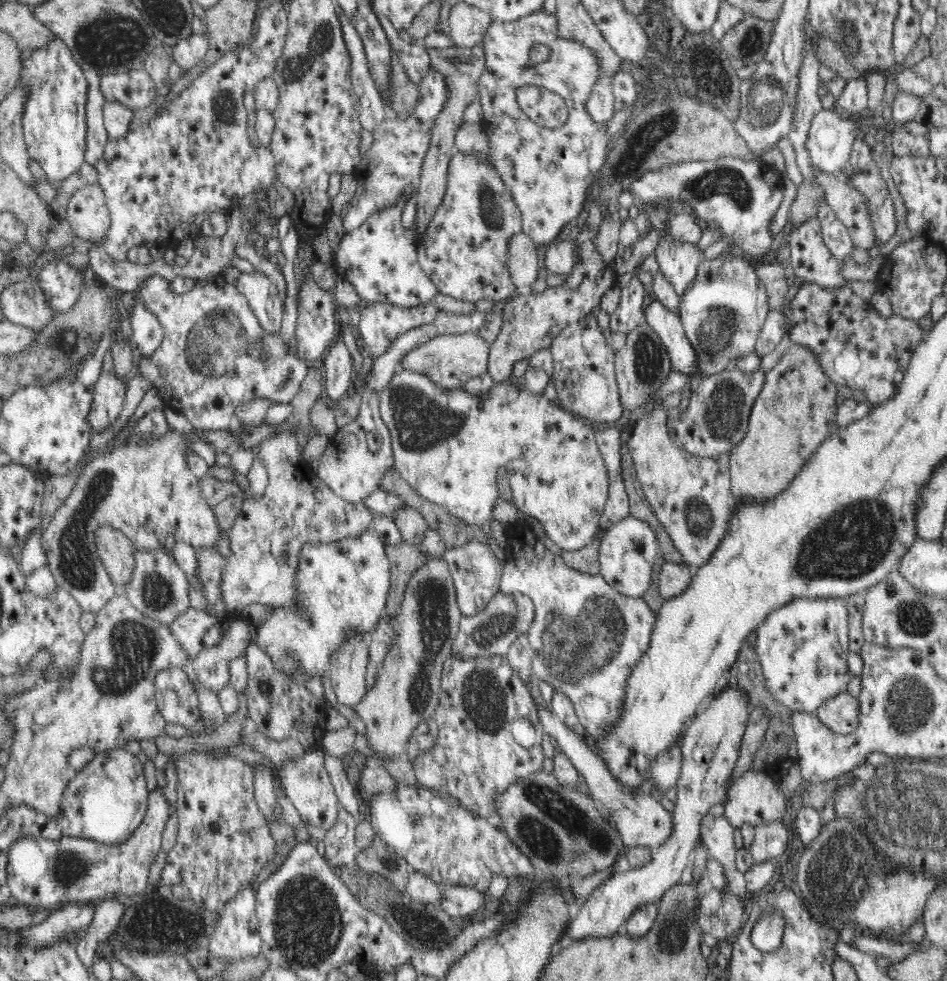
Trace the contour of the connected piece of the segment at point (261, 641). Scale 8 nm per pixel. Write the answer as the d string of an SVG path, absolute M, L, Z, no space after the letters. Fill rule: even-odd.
M371 527L359 535L352 535L348 538L340 539L339 541L327 542L327 543L308 543L303 546L302 554L300 554L299 569L295 572L295 582L297 582L297 602L303 606L303 613L298 613L296 607L275 607L273 611L266 617L264 622L256 622L251 625L251 642L256 646L259 646L264 652L268 653L272 660L281 666L279 662L280 658L286 658L287 656L293 656L297 660L297 666L301 672L307 674L307 678L310 676L317 676L322 678L324 674L328 673L330 666L330 660L332 660L332 652L336 648L342 646L342 642L348 638L348 632L363 632L363 634L370 635L370 632L376 628L380 616L383 616L386 610L387 596L390 590L390 563L384 553L384 542L382 538Z

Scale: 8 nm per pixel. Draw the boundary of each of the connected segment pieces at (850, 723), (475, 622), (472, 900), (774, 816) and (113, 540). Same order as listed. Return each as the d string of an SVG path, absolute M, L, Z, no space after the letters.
M842 690L840 694L824 701L815 713L830 732L848 736L857 730L859 724L859 700L848 691Z
M496 593L491 601L478 613L459 620L459 629L452 644L452 657L487 657L488 654L506 656L510 645L522 634L528 635L529 626L535 617L535 606L531 598L522 594L509 596Z
M447 883L438 884L440 889L440 906L448 915L453 918L466 918L466 916L474 916L474 912L484 904L484 894L480 891L466 885L448 885Z
M748 771L741 775L732 784L728 792L725 804L725 816L735 829L740 829L742 824L750 824L755 827L771 824L773 821L780 821L784 818L787 809L786 798L778 790L778 784L768 778L762 772Z
M106 525L97 531L96 551L119 591L126 582L130 582L134 568L134 550L131 539L120 534L120 531L112 530Z

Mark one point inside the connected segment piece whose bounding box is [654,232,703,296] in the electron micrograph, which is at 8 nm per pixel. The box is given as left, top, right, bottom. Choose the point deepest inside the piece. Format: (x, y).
(678, 262)

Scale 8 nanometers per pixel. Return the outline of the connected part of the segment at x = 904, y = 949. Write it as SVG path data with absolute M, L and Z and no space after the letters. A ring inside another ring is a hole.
M858 931L858 935L853 940L854 948L873 957L882 956L891 961L904 960L908 955L920 950L920 948L928 948L929 946L931 944L927 939L927 935L924 936L922 942L893 942L888 938L865 937Z

